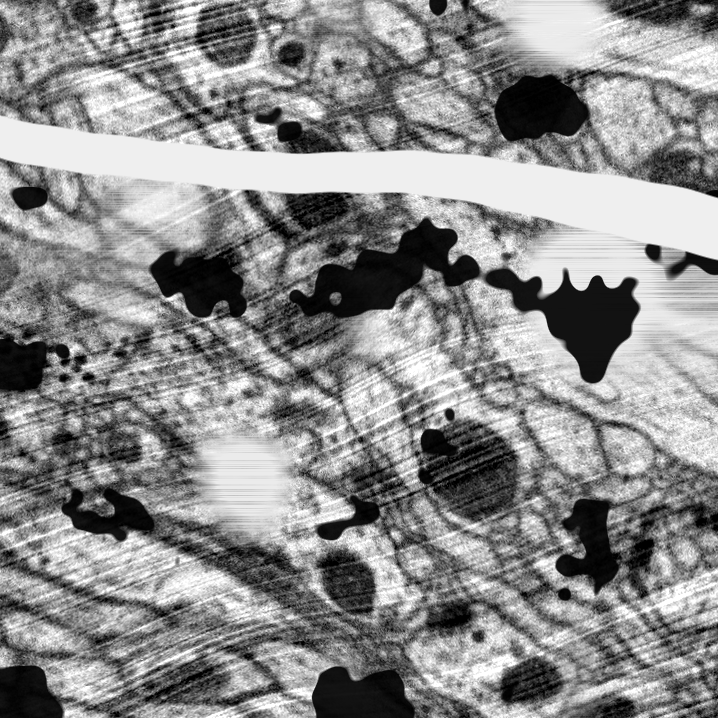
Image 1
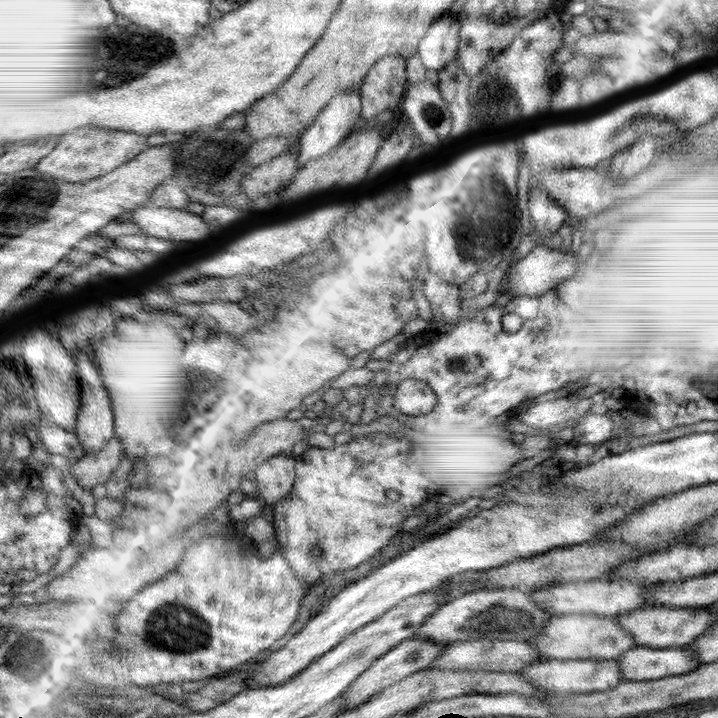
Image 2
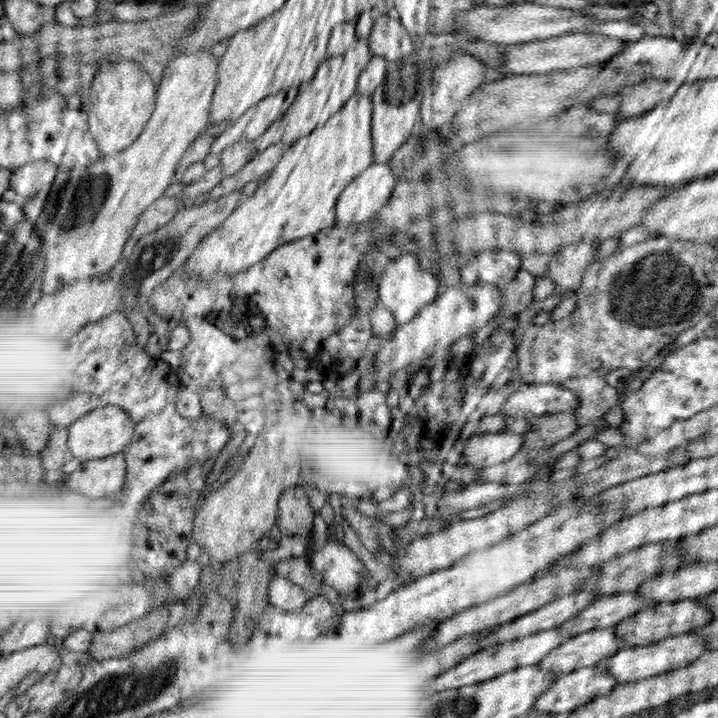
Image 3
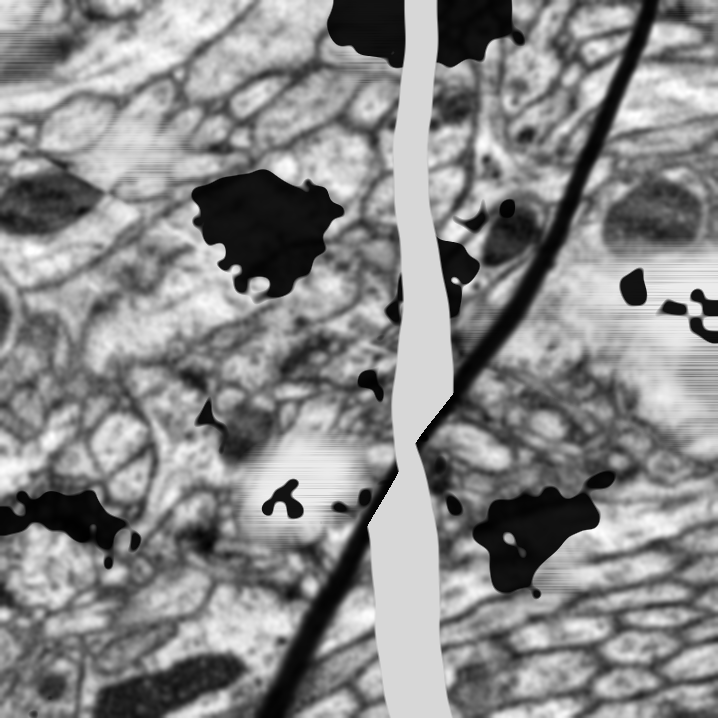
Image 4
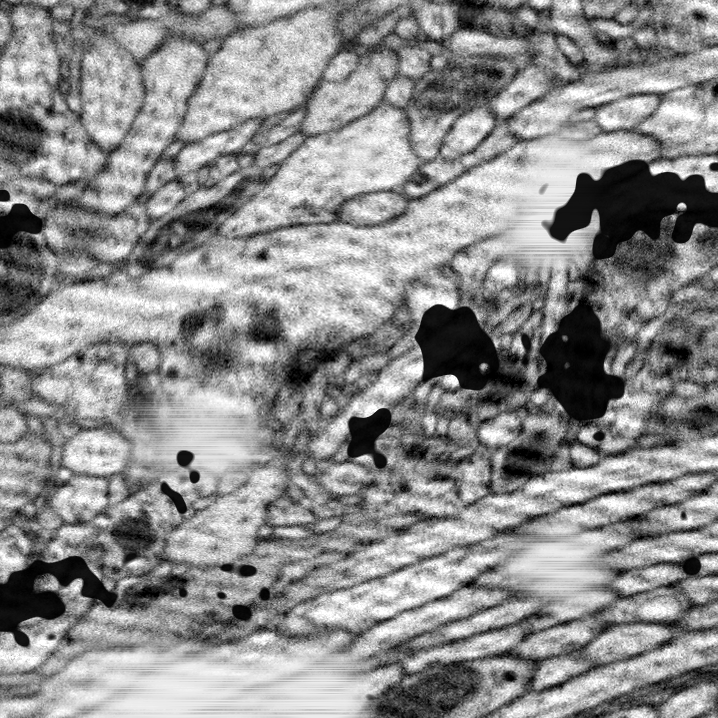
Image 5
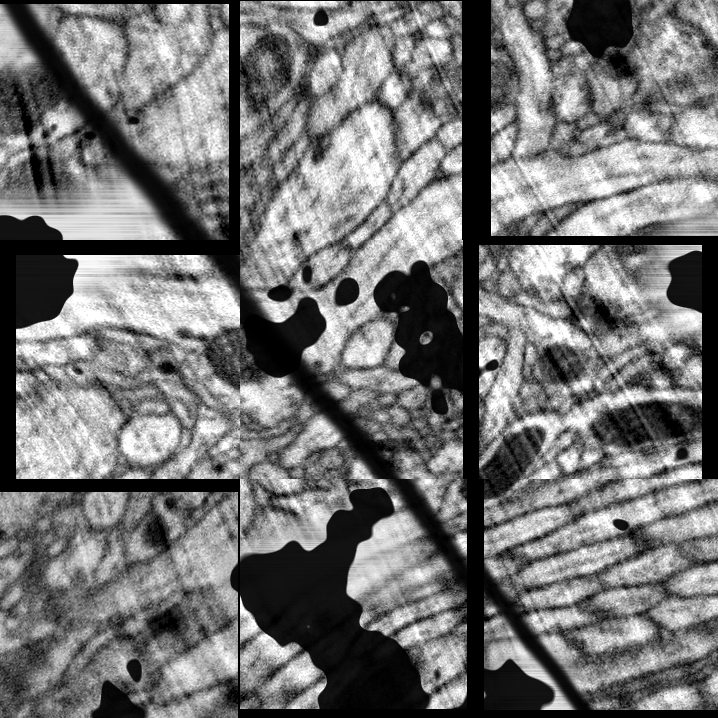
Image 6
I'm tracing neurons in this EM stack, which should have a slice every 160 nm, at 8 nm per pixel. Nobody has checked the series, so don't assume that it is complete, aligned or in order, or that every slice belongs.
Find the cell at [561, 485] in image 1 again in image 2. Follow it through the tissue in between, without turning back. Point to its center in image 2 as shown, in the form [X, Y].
[94, 468]

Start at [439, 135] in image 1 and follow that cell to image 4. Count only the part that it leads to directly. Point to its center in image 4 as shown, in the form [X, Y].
[196, 165]

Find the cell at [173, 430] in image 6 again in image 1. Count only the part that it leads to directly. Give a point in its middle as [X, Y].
[629, 454]

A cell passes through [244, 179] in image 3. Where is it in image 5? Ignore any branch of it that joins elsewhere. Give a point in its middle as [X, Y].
[271, 154]

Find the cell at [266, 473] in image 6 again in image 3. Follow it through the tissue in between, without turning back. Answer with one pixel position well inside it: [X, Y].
[293, 511]

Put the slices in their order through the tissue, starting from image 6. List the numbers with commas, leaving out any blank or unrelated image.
6, 5, 3, 4, 2, 1

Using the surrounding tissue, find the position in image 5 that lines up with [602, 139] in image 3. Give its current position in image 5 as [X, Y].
[591, 139]

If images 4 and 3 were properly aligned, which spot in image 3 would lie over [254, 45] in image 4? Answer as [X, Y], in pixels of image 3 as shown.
[286, 44]

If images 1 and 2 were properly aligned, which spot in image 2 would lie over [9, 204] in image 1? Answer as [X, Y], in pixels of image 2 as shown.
[703, 153]

